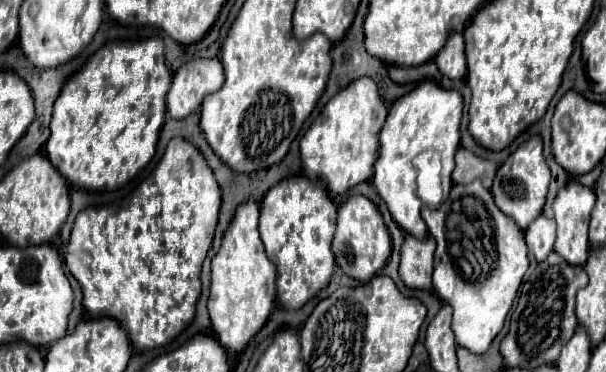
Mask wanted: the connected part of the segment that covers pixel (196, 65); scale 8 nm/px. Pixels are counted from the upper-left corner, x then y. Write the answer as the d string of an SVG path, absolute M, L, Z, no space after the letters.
M194 59L184 63L176 73L172 87L166 95L168 113L174 119L182 119L200 109L202 99L208 93L214 93L224 83L222 63L212 59Z

